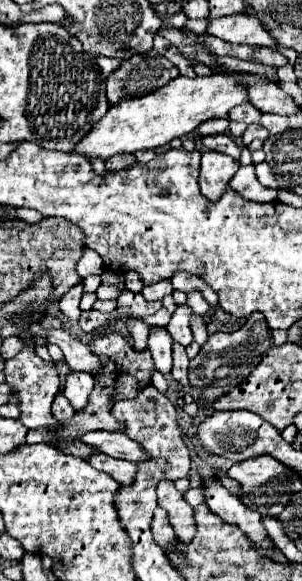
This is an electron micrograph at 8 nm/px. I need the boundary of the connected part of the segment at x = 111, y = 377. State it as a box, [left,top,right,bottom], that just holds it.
[67,330,155,438]

